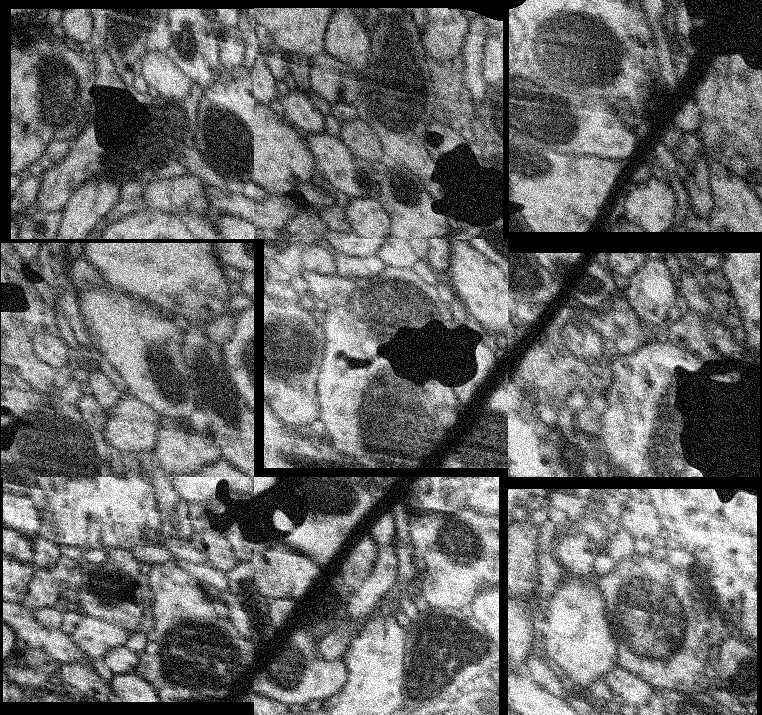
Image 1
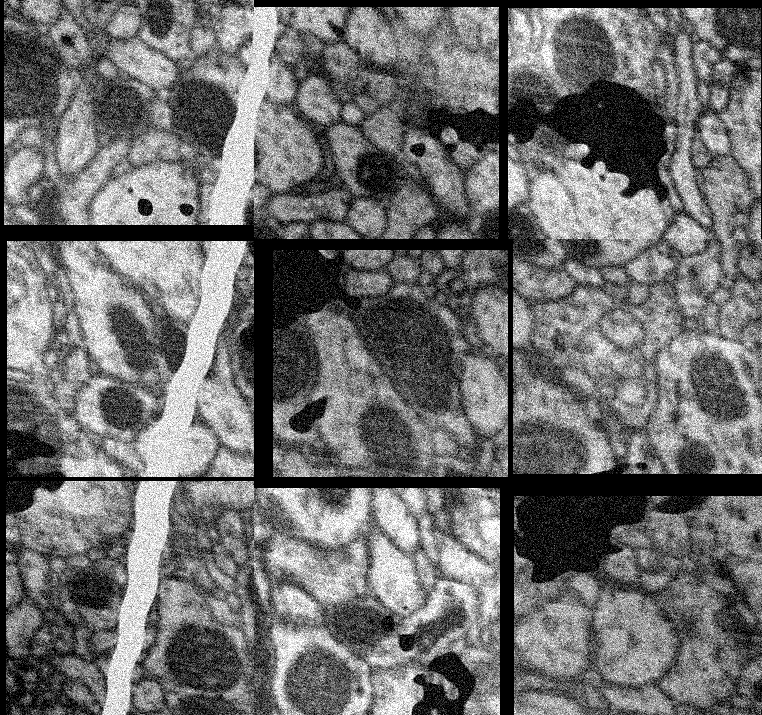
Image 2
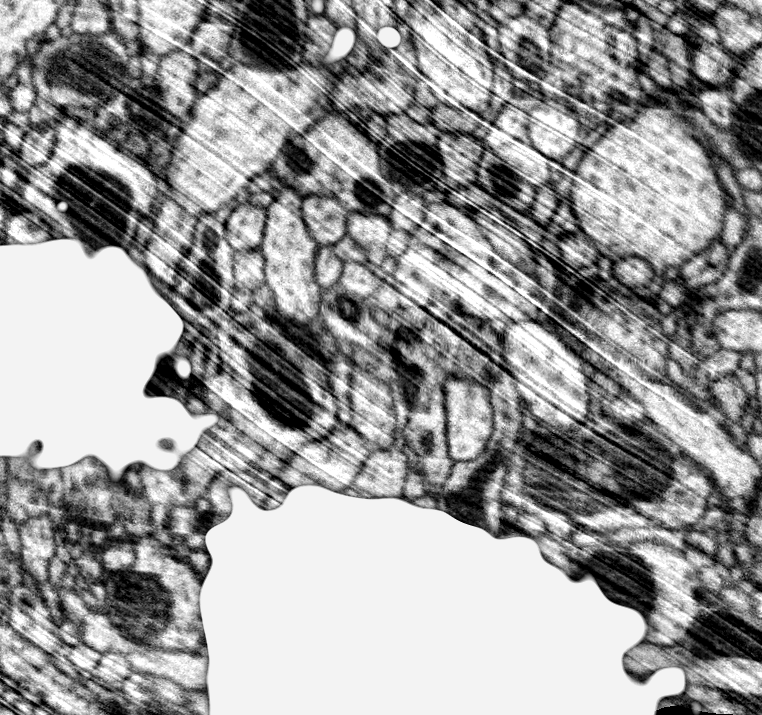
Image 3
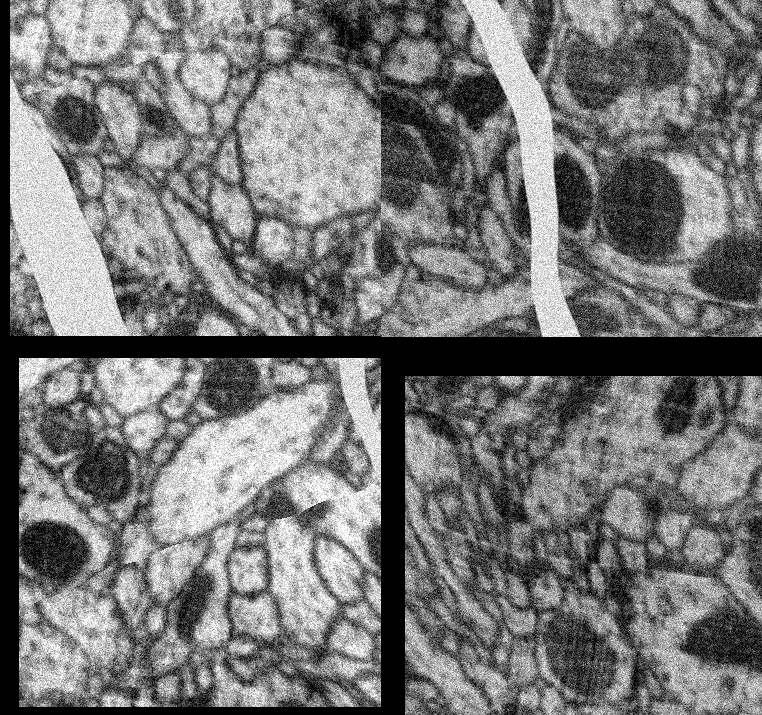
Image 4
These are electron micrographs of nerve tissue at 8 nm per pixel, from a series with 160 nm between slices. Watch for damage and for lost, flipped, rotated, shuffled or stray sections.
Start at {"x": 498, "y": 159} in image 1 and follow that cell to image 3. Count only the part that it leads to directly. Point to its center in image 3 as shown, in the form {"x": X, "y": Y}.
{"x": 638, "y": 193}

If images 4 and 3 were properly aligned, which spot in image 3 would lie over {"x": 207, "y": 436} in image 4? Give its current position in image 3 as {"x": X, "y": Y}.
{"x": 240, "y": 81}

